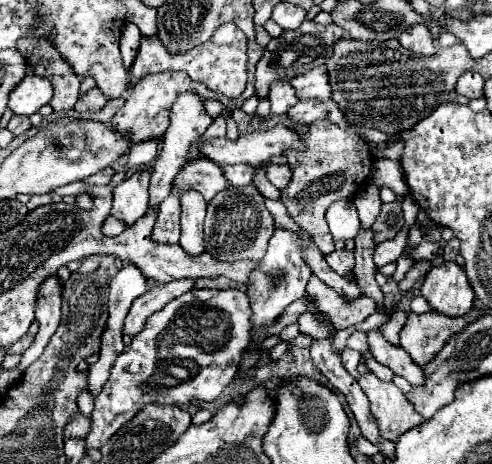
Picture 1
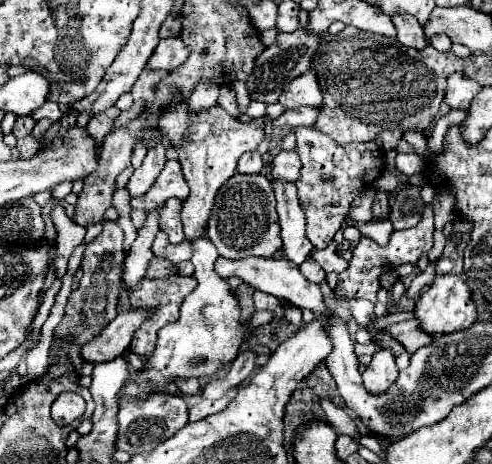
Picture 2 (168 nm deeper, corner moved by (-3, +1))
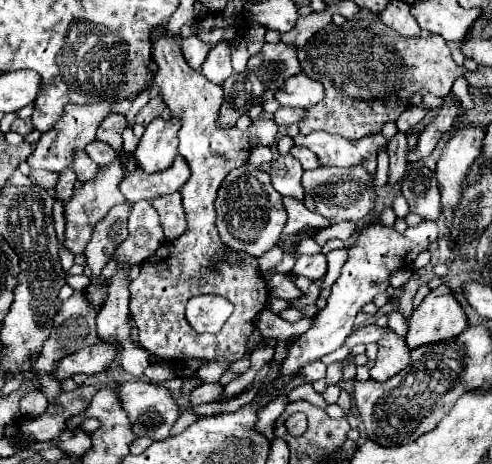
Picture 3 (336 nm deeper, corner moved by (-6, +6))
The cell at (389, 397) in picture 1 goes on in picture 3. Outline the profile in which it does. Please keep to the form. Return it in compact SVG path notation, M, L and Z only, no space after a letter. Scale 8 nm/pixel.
M388 330L378 340L378 356L374 368L370 370L370 378L384 382L404 370L406 362L410 362L410 348L400 336L396 336L394 330Z

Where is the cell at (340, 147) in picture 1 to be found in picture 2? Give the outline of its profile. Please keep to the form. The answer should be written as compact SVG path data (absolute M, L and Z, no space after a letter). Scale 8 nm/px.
M297 127L295 135L295 151L303 163L301 177L295 185L301 199L301 209L307 217L305 237L315 245L315 249L325 249L341 229L341 223L347 219L351 201L381 175L383 151L375 141L339 145L329 135L323 135L313 127Z

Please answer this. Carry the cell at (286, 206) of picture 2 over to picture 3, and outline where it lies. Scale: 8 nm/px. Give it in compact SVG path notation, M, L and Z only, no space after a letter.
M286 154L286 156L276 156L276 160L270 166L270 176L272 176L272 186L276 192L282 196L290 196L296 200L304 200L304 186L302 186L302 166L300 162Z

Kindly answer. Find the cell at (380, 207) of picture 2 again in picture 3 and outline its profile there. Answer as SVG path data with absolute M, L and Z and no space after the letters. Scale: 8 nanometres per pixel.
M398 132L390 142L388 142L388 156L390 156L390 172L388 172L388 186L394 186L406 172L406 156L408 156L408 144L406 144L406 134Z

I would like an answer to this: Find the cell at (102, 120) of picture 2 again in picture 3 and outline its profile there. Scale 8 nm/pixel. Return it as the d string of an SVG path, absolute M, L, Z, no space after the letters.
M110 114L100 122L98 132L96 132L96 140L110 144L116 150L118 158L122 158L126 154L122 150L122 132L126 126L128 126L128 120L124 114Z

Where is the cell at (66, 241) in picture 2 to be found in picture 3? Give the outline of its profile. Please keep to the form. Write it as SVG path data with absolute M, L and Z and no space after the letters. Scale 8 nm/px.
M66 168L60 178L58 178L58 184L54 186L54 192L56 192L56 202L60 202L62 206L72 198L72 192L74 192L74 182L76 182L76 174L72 168Z

